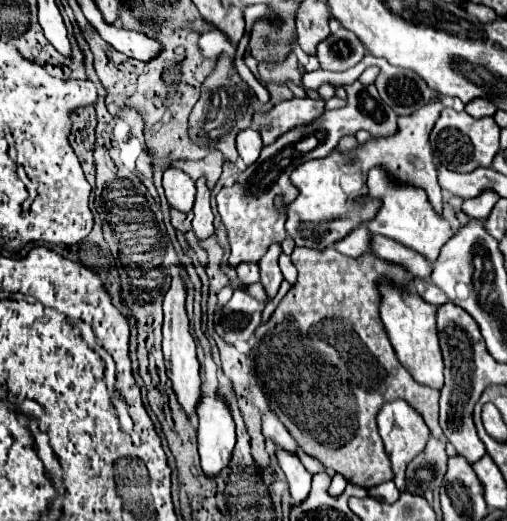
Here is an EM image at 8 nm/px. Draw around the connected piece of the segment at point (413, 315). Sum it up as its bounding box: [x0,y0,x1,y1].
[380,290,444,390]

